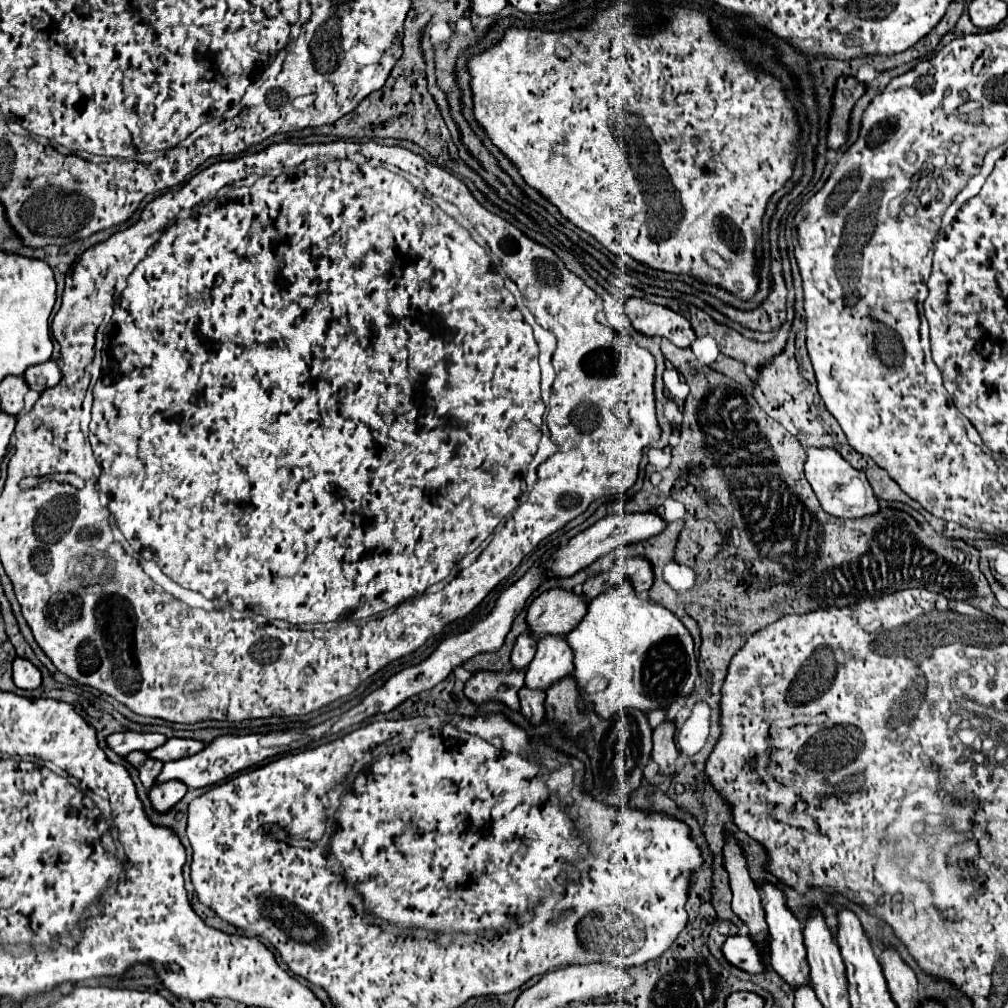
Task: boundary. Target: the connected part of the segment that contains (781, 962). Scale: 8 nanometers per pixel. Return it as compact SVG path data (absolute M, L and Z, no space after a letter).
M766 883L766 885L762 885L760 891L764 893L764 899L766 899L764 911L766 911L766 923L770 927L770 967L792 989L798 989L798 987L810 983L810 967L808 967L808 961L806 961L806 947L804 947L804 937L802 937L800 921L786 909L784 893L778 887Z

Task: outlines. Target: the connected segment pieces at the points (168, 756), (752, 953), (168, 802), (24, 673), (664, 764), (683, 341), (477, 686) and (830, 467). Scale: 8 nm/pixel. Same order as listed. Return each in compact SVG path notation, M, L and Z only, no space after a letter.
M174 737L174 739L168 739L162 747L150 751L148 757L156 759L156 761L176 761L176 759L182 759L182 757L198 753L202 747L204 747L204 743L200 743L200 741L176 739Z
M738 935L728 937L722 945L722 955L730 965L734 965L746 973L766 971L762 953L758 951L758 945L750 937L738 937Z
M168 781L166 785L154 785L150 789L152 807L158 813L168 813L184 795L186 795L186 785L182 785L180 781Z
M20 657L14 659L14 675L12 675L12 679L14 679L16 687L20 687L20 689L36 689L42 683L40 671L30 661L20 659Z
M666 721L658 729L654 729L654 749L652 749L652 761L658 765L658 773L662 775L676 775L678 773L678 749L674 745L674 723Z
M628 299L626 315L638 333L646 337L664 337L680 349L690 347L696 339L690 323L662 305L644 299Z
M480 671L474 677L470 677L470 681L466 681L464 693L476 705L496 701L504 703L512 711L520 711L518 699L520 687L524 687L524 671L508 671L508 673Z
M808 449L806 461L806 479L812 485L822 509L840 519L860 519L878 513L878 501L872 493L872 487L862 471L856 471L848 461L844 461L834 449Z

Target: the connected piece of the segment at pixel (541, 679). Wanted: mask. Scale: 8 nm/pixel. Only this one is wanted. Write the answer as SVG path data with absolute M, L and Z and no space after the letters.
M542 637L538 651L526 669L526 687L546 691L574 669L574 655L564 637Z

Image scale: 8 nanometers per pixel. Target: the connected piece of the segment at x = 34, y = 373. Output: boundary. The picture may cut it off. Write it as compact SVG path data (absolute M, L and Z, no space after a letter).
M50 359L50 361L46 361L46 363L32 365L30 369L26 369L24 379L26 379L26 383L28 383L30 389L42 393L44 389L58 385L58 381L62 379L62 373L60 373L58 363Z

